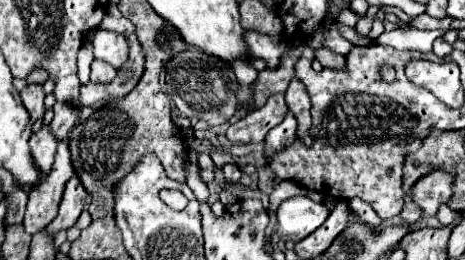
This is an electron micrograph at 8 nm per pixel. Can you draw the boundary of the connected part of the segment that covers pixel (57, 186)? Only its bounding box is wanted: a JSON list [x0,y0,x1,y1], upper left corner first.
[22,140,74,234]

